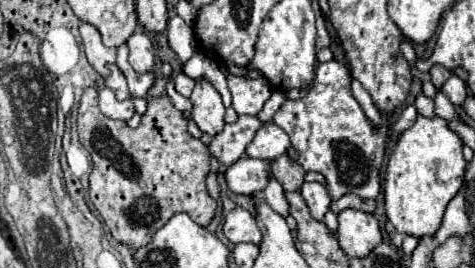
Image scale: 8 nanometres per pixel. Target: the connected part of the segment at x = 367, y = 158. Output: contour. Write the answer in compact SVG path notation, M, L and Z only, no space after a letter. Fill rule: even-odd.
M330 60L316 66L308 94L298 102L286 100L274 114L272 122L290 136L292 146L298 150L298 164L306 172L312 170L324 176L326 190L332 200L338 200L348 192L368 200L380 194L380 168L388 140L398 138L398 134L410 128L416 116L414 106L402 106L400 116L392 126L382 124L382 128L376 128L350 92L348 68L336 60Z

